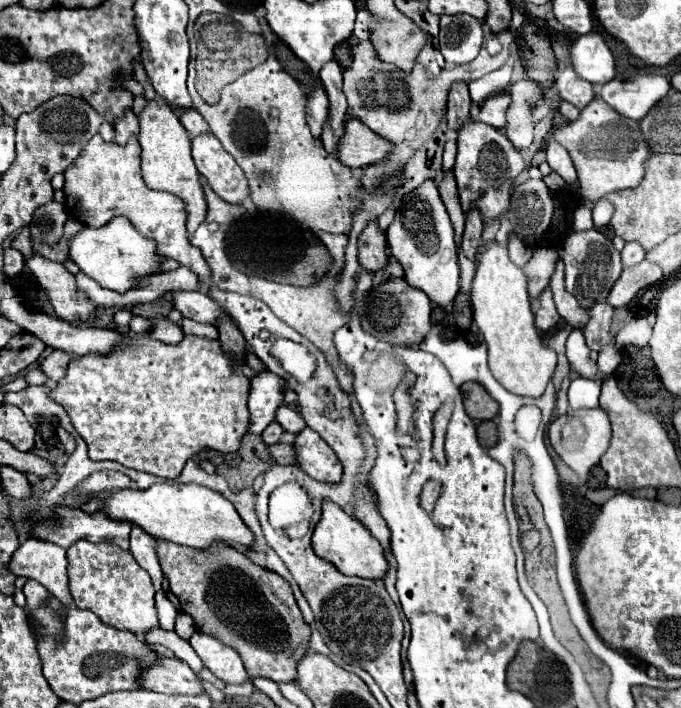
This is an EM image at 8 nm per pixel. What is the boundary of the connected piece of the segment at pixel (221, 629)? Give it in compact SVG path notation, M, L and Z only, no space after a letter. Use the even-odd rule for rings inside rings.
M159 540L157 554L159 554L163 574L169 580L171 592L181 602L181 610L195 620L197 630L203 630L205 634L219 638L225 646L231 646L241 656L251 676L271 678L277 684L297 680L297 664L309 648L311 630L303 620L303 614L295 602L289 582L285 582L279 574L253 564L239 550L223 544L215 544L209 550L195 550L195 548Z

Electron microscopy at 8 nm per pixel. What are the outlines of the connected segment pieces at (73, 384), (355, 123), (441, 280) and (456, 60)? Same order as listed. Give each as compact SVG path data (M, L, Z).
M139 334L109 356L89 354L75 358L69 364L67 376L51 392L51 398L71 416L75 430L89 446L91 460L115 460L127 468L151 472L167 480L175 480L183 464L205 448L223 454L237 452L249 426L249 376L245 368L221 350L219 340L197 336L185 336L181 344L169 346L153 340L149 334Z
M347 120L345 134L339 146L339 160L349 168L361 168L381 162L391 152L393 144L371 132L361 120Z
M425 180L423 186L405 196L401 208L395 214L393 224L385 232L391 256L403 266L405 280L411 288L423 290L437 306L447 306L459 292L459 262L453 240L453 226L443 200L433 184Z
M467 14L441 16L439 32L441 54L449 64L467 64L475 60L483 44L483 26Z

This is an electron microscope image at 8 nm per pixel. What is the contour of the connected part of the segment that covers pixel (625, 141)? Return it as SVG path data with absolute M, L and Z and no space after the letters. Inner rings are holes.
M599 96L581 110L577 120L557 128L551 138L557 140L569 152L577 168L581 186L579 192L585 200L597 202L599 198L611 192L637 186L643 178L643 162L649 156L649 148L641 136L639 122L619 116Z

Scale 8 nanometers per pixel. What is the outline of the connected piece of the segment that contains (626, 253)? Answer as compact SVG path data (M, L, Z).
M627 242L625 248L621 250L621 262L623 266L633 266L643 260L643 248L637 242Z

